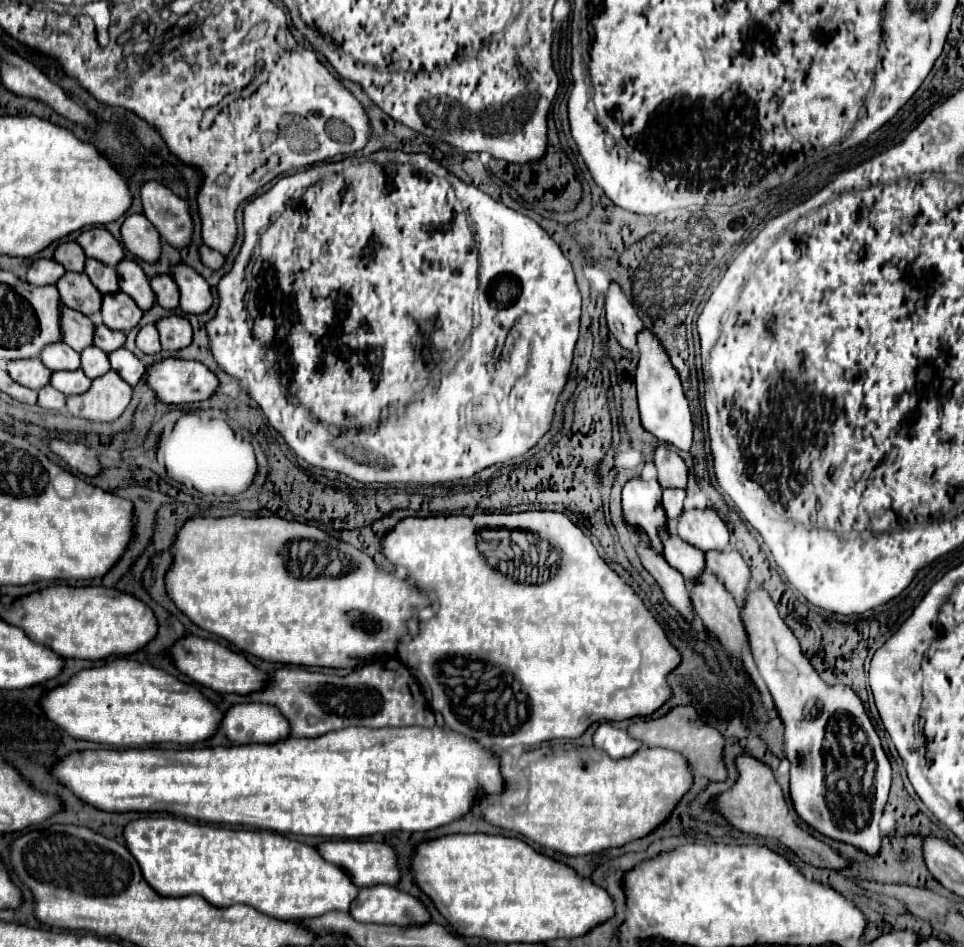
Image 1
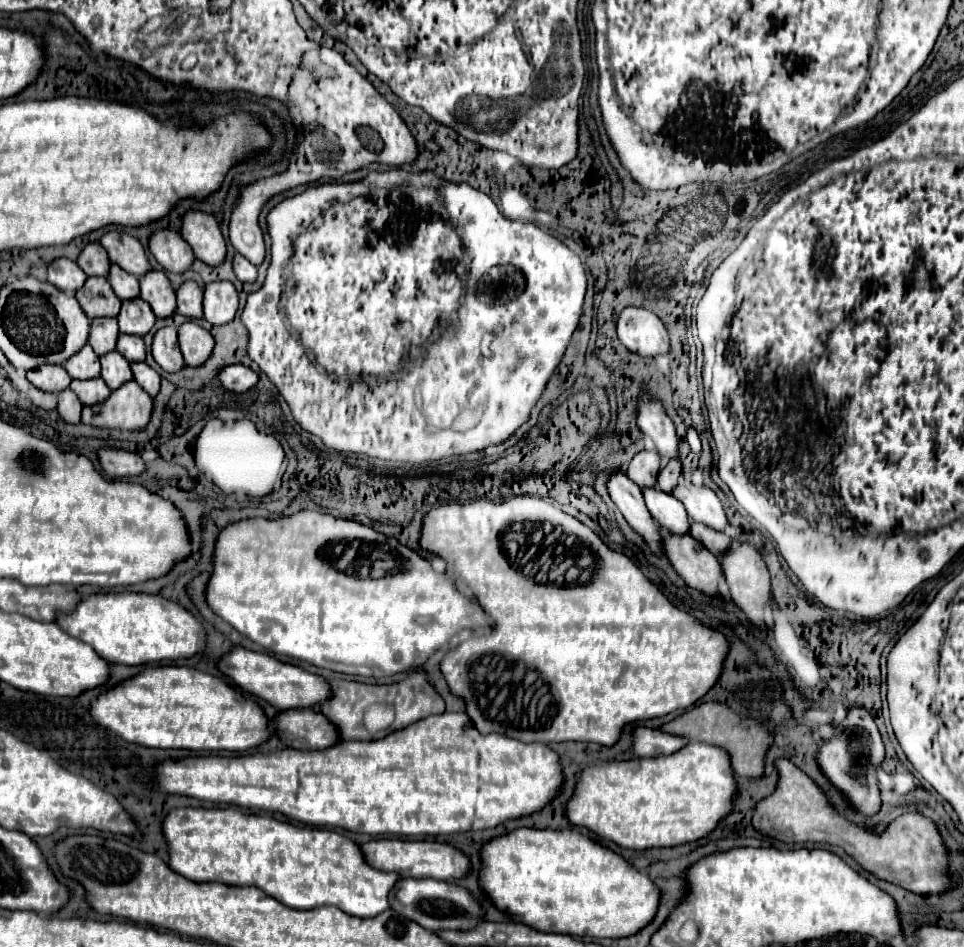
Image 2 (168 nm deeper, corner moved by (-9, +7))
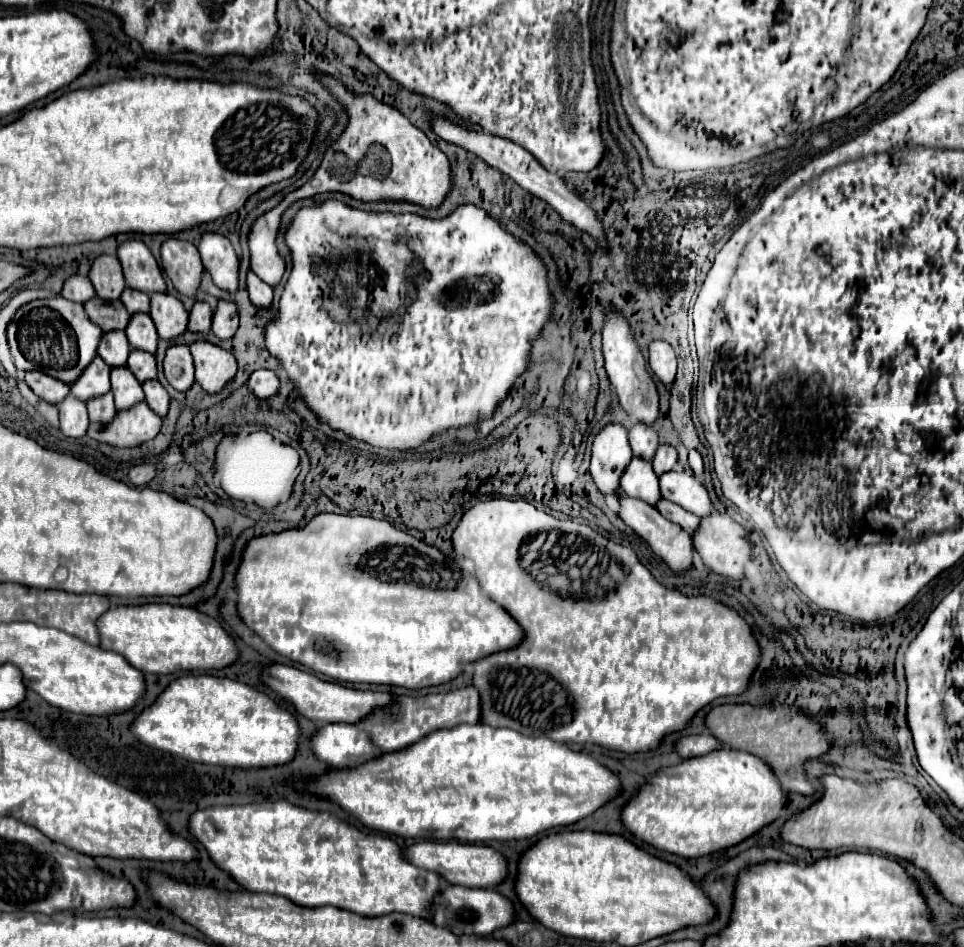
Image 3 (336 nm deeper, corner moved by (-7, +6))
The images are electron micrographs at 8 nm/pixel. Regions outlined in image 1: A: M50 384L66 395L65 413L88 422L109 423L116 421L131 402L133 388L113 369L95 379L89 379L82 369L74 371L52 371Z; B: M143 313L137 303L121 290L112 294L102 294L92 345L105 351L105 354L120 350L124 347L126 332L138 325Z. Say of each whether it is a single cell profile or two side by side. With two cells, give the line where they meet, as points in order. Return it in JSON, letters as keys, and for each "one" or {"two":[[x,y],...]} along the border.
{"A":{"two":[[92,379],[87,390],[82,393],[66,396]]},"B":{"two":[[98,320],[113,329],[125,332]]}}

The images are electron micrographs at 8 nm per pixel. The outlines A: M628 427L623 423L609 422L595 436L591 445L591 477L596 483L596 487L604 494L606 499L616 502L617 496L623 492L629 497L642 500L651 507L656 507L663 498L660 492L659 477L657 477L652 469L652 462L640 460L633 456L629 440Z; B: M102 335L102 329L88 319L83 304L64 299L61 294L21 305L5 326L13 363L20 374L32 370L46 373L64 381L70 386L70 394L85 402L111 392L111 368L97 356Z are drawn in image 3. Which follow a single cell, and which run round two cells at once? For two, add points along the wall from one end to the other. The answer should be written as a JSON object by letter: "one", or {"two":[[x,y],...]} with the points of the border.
{"A":{"two":[[633,456],[619,481],[621,491]]},"B":{"two":[[96,356],[80,371],[68,385]]}}

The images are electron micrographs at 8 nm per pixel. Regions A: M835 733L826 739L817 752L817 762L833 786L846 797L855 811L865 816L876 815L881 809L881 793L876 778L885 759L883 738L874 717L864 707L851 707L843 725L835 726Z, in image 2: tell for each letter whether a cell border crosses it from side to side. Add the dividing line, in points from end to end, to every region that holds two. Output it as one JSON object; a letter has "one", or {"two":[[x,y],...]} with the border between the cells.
{"A":"one"}

